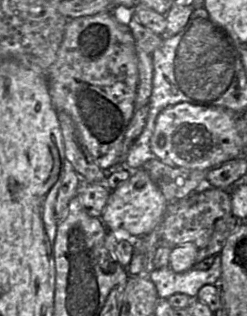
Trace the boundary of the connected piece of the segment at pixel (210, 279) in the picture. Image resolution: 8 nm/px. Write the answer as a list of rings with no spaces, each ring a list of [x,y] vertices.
[[[217,254],[208,270],[192,267],[183,273],[174,272],[169,266],[149,272],[149,279],[155,284],[158,296],[168,299],[174,294],[186,294],[196,298],[204,285],[217,285],[222,273],[221,256]]]

